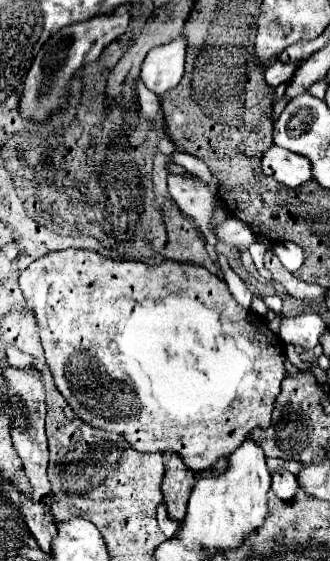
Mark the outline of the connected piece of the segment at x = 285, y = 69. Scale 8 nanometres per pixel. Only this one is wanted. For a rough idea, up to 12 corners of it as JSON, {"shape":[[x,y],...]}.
{"shape":[[274,62],[264,72],[266,84],[276,88],[292,76],[296,64]]}

